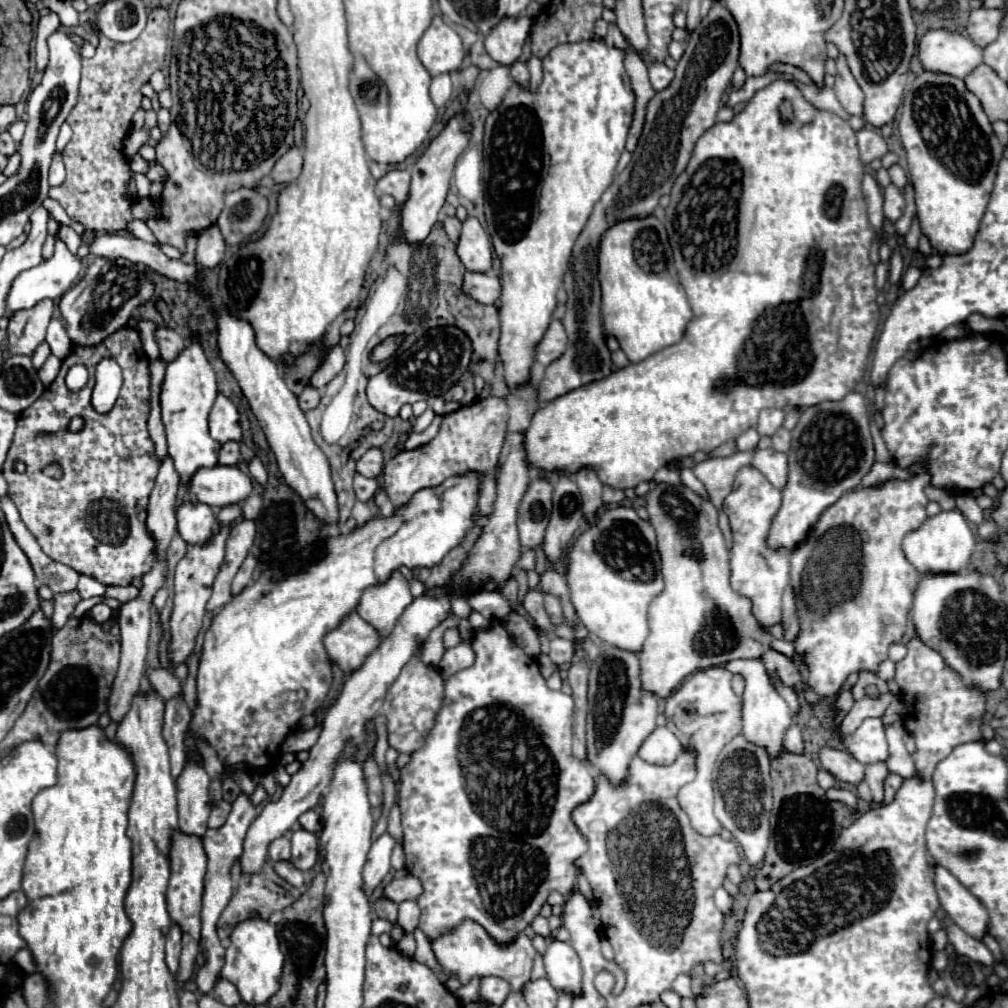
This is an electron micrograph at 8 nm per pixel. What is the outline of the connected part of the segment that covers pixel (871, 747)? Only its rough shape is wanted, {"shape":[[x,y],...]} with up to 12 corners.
{"shape":[[881,719],[841,737],[859,763],[887,759]]}

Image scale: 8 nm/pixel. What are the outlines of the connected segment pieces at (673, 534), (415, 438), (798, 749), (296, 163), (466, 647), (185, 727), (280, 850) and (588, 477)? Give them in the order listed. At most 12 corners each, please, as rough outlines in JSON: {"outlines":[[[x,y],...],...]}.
{"outlines":[[[685,485],[647,493],[663,591],[639,653],[643,689],[761,647],[729,585],[717,509]],[[435,415],[423,433],[409,433],[405,449],[429,443],[437,435],[443,415]],[[797,725],[783,735],[783,747],[791,753],[803,753],[803,739]],[[291,147],[273,167],[275,183],[291,183],[303,167],[303,151]],[[471,643],[445,651],[439,671],[455,675],[475,661]],[[183,697],[165,703],[163,739],[169,745],[171,775],[185,765],[191,711]],[[275,839],[269,849],[271,861],[291,861],[291,841]],[[591,467],[563,473],[579,485],[583,513],[593,519],[601,501],[601,485]]]}

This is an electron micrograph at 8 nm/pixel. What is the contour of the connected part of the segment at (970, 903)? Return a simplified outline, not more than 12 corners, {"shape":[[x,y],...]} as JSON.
{"shape":[[941,865],[933,867],[949,919],[981,939],[989,921],[981,901]]}

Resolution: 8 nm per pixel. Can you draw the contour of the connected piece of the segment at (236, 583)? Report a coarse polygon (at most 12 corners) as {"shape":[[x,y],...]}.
{"shape":[[249,555],[233,579],[231,593],[241,593],[255,569],[255,557]]}

